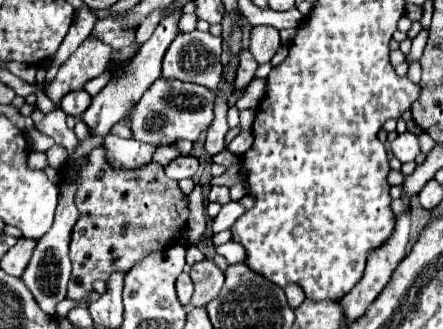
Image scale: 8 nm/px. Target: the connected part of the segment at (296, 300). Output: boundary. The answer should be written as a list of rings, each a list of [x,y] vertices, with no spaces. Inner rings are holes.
[[[287,285],[285,287],[285,295],[287,295],[287,301],[289,301],[289,305],[293,309],[299,307],[303,303],[303,299],[305,299],[305,293],[303,293],[303,289],[299,285]]]

